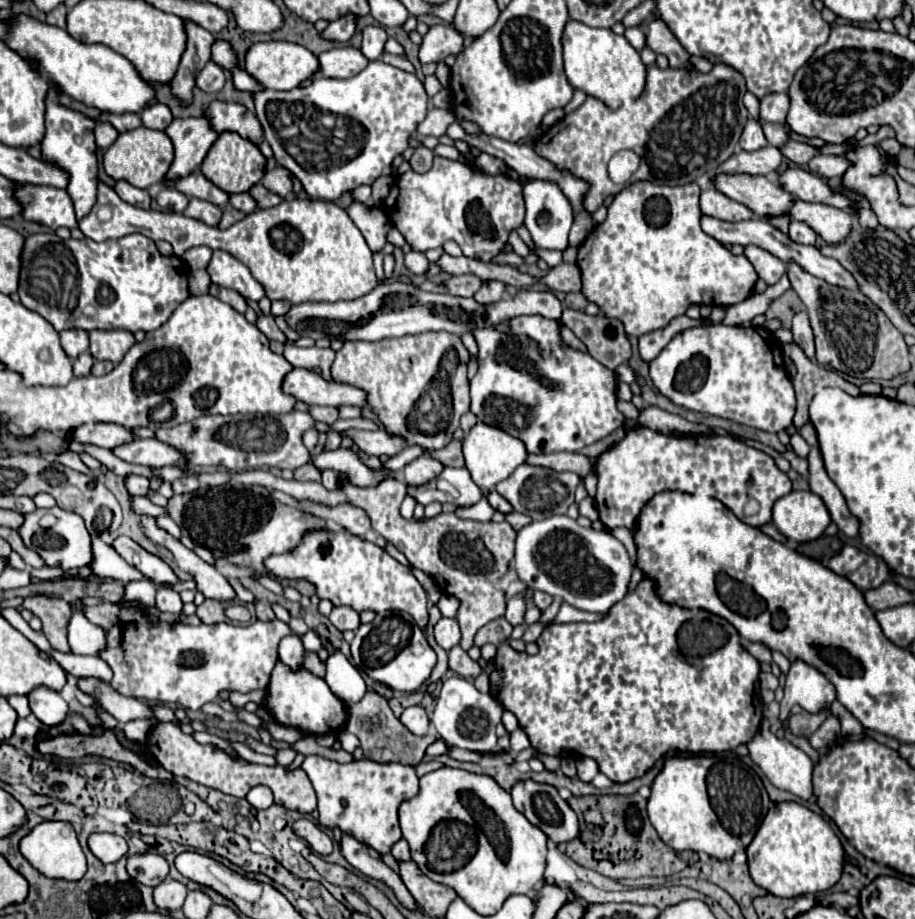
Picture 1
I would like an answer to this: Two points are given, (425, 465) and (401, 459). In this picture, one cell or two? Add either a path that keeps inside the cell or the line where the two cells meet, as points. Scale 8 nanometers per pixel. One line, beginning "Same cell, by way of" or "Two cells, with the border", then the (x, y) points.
Two cells, with the border (401, 472), (412, 460), (416, 460), (416, 458), (427, 452)

